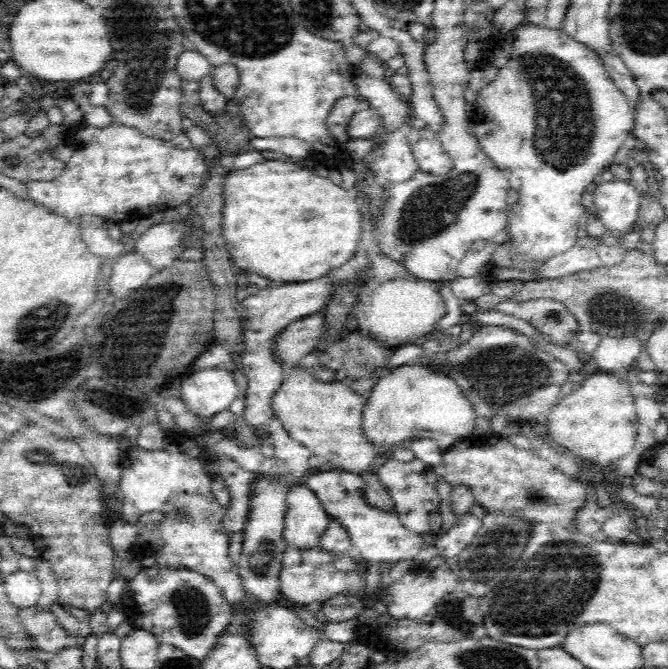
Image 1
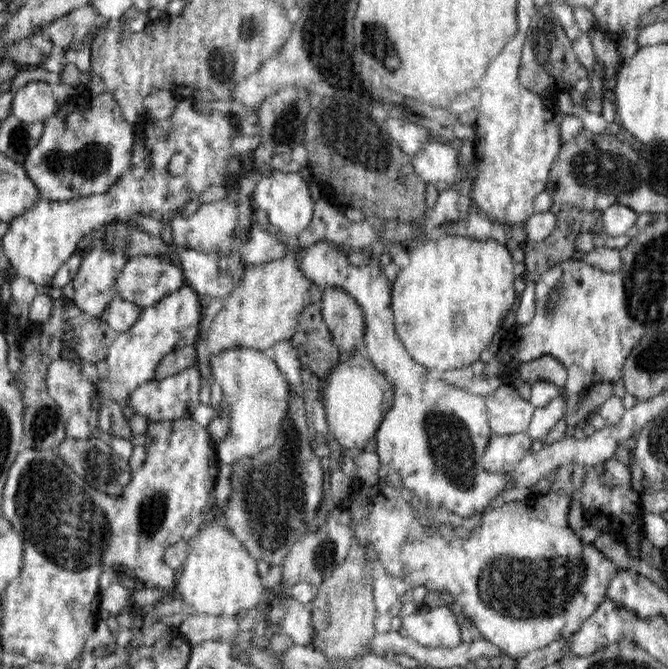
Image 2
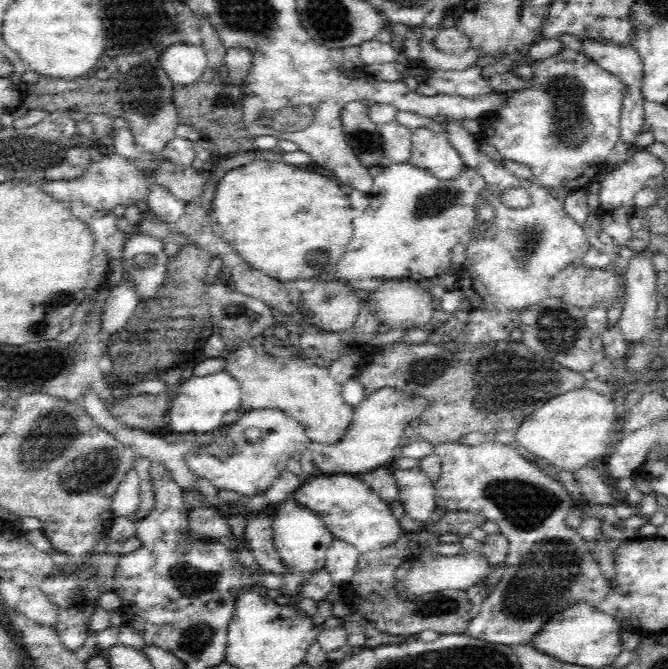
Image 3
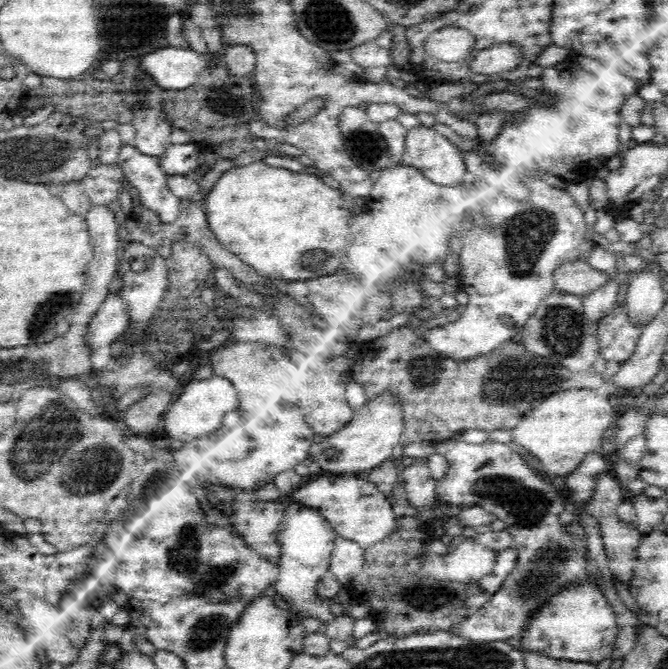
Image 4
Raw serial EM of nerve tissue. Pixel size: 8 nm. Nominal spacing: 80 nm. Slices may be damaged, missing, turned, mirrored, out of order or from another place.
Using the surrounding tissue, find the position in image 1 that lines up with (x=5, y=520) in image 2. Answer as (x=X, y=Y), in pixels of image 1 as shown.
(x=554, y=641)

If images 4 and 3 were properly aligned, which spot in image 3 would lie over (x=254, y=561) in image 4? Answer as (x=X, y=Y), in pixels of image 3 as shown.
(x=251, y=564)

